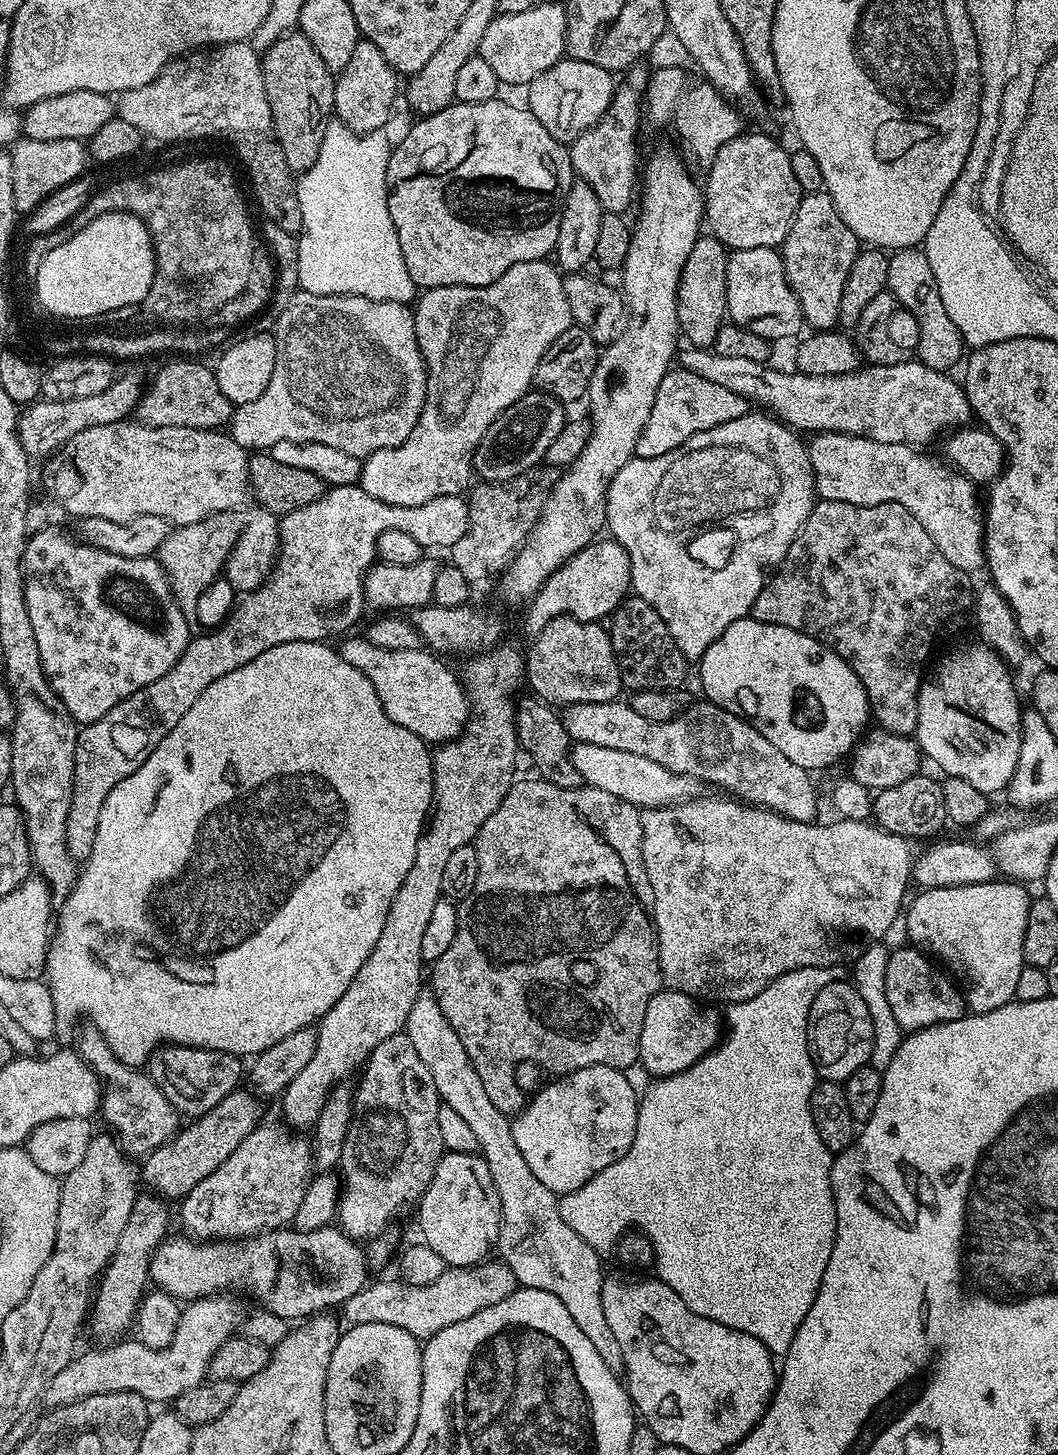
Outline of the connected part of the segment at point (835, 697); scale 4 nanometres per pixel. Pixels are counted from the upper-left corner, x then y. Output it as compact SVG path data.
M745 618L726 626L698 661L700 684L711 703L755 726L766 742L778 746L790 762L815 770L828 768L847 757L870 724L868 695L854 670L822 642L790 630Z

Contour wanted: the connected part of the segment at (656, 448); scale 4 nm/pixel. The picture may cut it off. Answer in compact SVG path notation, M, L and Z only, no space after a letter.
M677 367L665 374L662 386L658 386L658 394L654 394L654 406L650 406L650 418L646 418L642 434L638 434L636 456L658 458L662 454L670 454L670 450L694 438L694 434L710 430L714 426L722 426L722 422L734 422L734 418L742 418L749 408L749 401L744 400L733 390L716 386L714 382L706 381L698 374Z

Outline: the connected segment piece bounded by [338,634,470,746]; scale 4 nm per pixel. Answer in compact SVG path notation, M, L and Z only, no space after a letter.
M349 635L343 641L345 644L339 645L339 654L342 658L346 658L346 662L350 662L350 666L358 666L358 670L362 670L362 674L366 674L366 678L370 678L370 682L382 702L382 710L386 710L388 717L398 726L410 730L410 734L418 734L418 738L422 738L429 746L439 746L447 744L449 740L457 739L468 725L470 715L470 701L468 693L464 691L461 677L457 673L455 676L440 661L443 659L439 655L433 654L423 647L414 650L382 650L382 646L374 646L374 642L370 642L363 635L356 635Z

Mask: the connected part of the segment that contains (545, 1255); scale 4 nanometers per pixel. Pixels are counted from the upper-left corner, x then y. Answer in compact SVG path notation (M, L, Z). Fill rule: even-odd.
M422 990L418 994L406 1031L410 1042L414 1042L414 1050L418 1050L434 1078L443 1107L457 1111L470 1125L471 1132L478 1138L479 1155L484 1157L486 1166L490 1166L490 1178L494 1178L494 1190L498 1190L500 1199L500 1233L495 1243L498 1252L500 1248L499 1259L513 1272L517 1285L554 1294L554 1298L570 1310L582 1334L597 1348L605 1369L623 1373L622 1348L606 1322L606 1310L602 1306L602 1282L606 1272L600 1269L601 1253L586 1246L586 1242L562 1222L556 1193L538 1182L526 1158L522 1158L514 1143L512 1120L490 1102L482 1087L482 1078L478 1078L478 1070L474 1070L470 1054L466 1054L466 1046L462 1046L458 1034L454 1034L454 1026L446 1022L446 1014L442 1014L442 1006L438 1006L432 991Z

